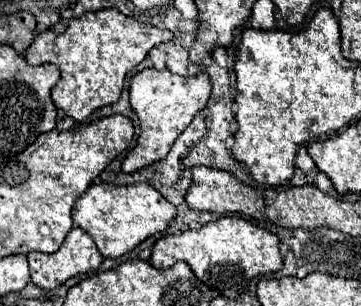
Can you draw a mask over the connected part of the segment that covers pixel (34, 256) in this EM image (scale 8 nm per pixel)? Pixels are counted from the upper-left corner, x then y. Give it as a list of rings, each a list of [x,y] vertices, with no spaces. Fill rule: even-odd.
[[[73,228],[73,230],[67,234],[63,246],[61,246],[57,252],[53,252],[53,254],[29,252],[27,258],[29,258],[29,268],[31,268],[31,280],[33,280],[37,286],[47,288],[47,290],[61,286],[65,280],[69,280],[69,278],[73,278],[73,276],[77,276],[77,274],[95,272],[95,270],[101,266],[101,262],[103,262],[103,256],[101,256],[101,252],[97,250],[93,238],[91,238],[85,230],[81,230],[81,228]]]

